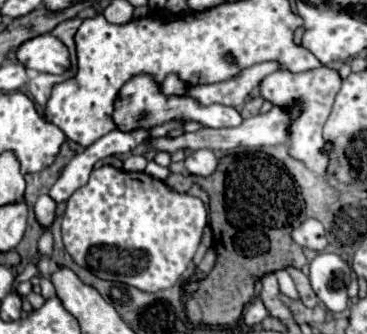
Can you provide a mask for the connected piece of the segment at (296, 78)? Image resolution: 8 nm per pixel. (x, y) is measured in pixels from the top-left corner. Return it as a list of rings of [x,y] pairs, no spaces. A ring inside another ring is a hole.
[[[320,66],[316,70],[310,70],[310,72],[302,72],[302,74],[294,74],[294,72],[274,72],[274,74],[268,74],[262,82],[260,82],[260,94],[262,98],[270,100],[272,104],[278,104],[278,106],[288,106],[292,104],[294,100],[300,100],[300,108],[302,108],[302,114],[300,118],[292,124],[292,130],[290,130],[290,154],[294,158],[298,158],[300,162],[304,162],[314,174],[330,180],[330,174],[326,172],[326,164],[328,164],[328,158],[326,154],[322,152],[324,148],[324,138],[322,138],[322,126],[330,114],[330,108],[332,108],[332,102],[334,102],[334,96],[336,92],[340,90],[340,76],[336,74],[336,70],[330,70],[326,66]]]

